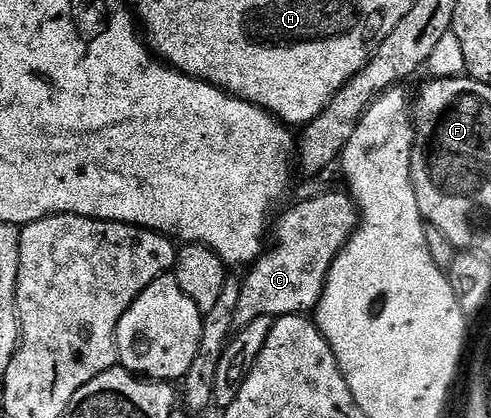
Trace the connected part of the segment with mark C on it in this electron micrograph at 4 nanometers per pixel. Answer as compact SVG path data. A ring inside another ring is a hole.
M346 192L318 194L284 211L282 219L273 223L268 249L245 271L242 278L235 327L252 324L252 320L260 316L273 319L283 314L306 316L317 310L328 272L336 256L358 229L359 221L358 203Z

